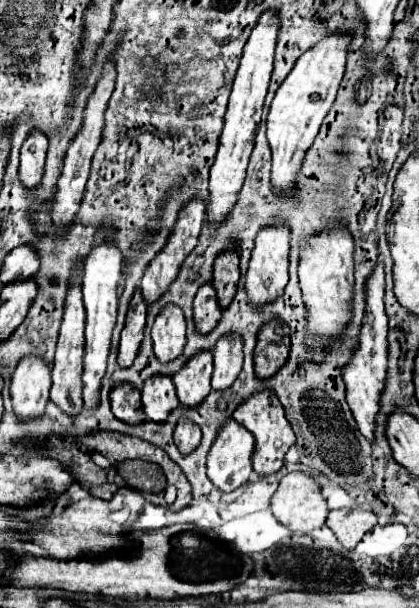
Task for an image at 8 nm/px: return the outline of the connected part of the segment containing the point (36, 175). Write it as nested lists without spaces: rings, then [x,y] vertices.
[[[32,131],[20,151],[20,181],[26,189],[36,189],[44,175],[48,139],[40,131]]]

